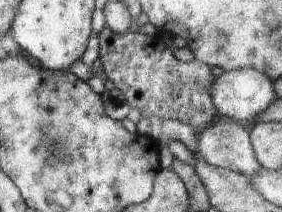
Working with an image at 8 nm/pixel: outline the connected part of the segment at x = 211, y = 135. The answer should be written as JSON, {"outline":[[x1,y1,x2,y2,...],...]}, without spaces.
{"outline":[[218,118,213,124,199,130,197,139,198,146,195,152,200,152,202,160,212,166,247,176,258,175,262,170,266,170,254,154,249,132,234,120]]}

